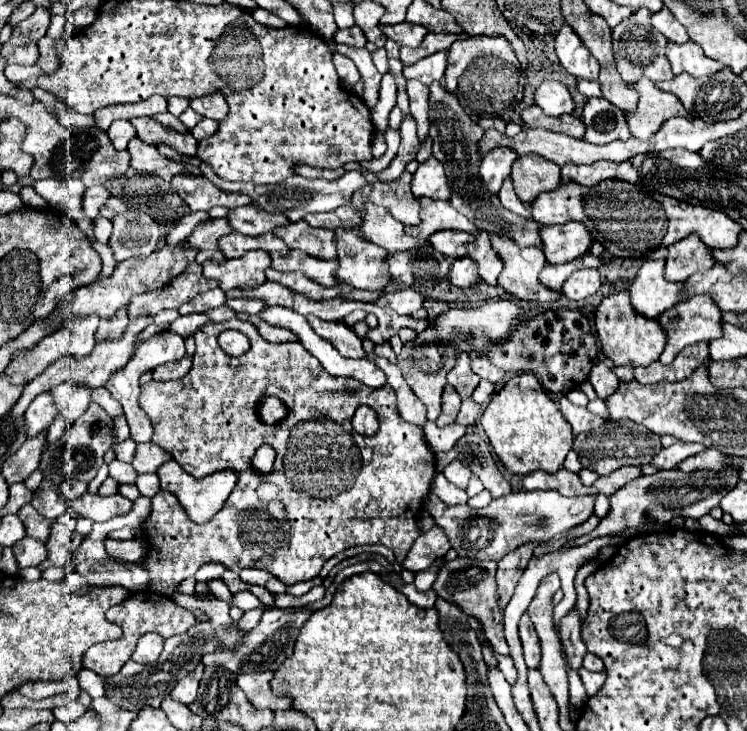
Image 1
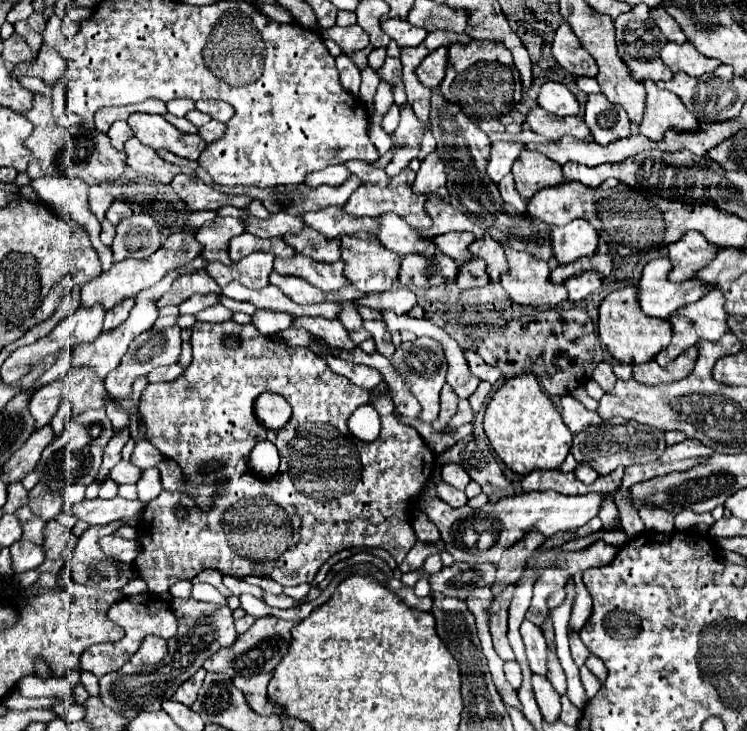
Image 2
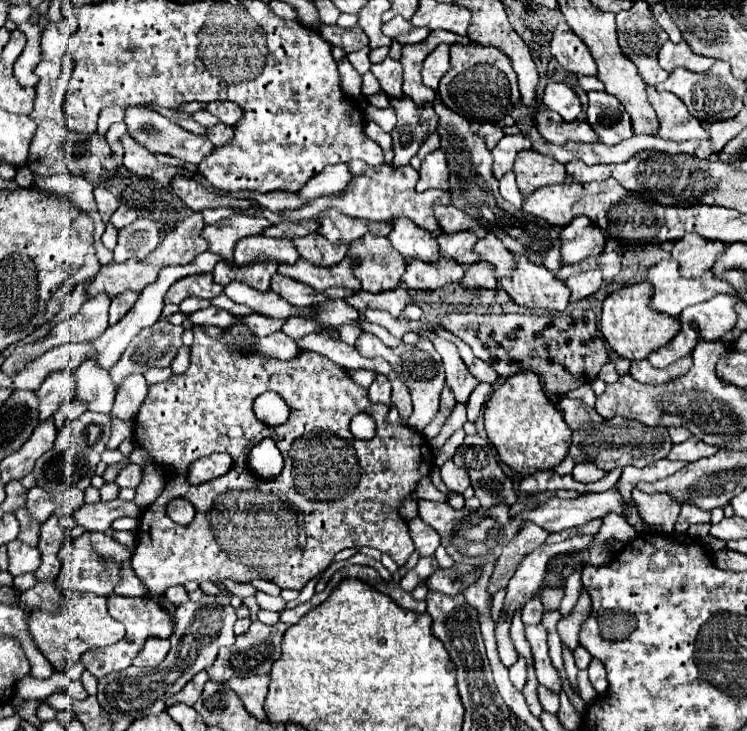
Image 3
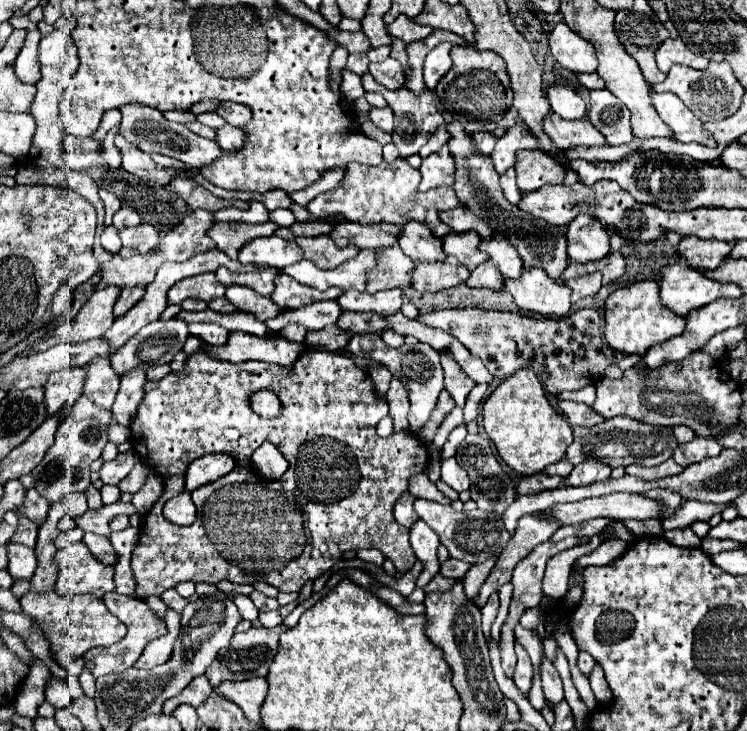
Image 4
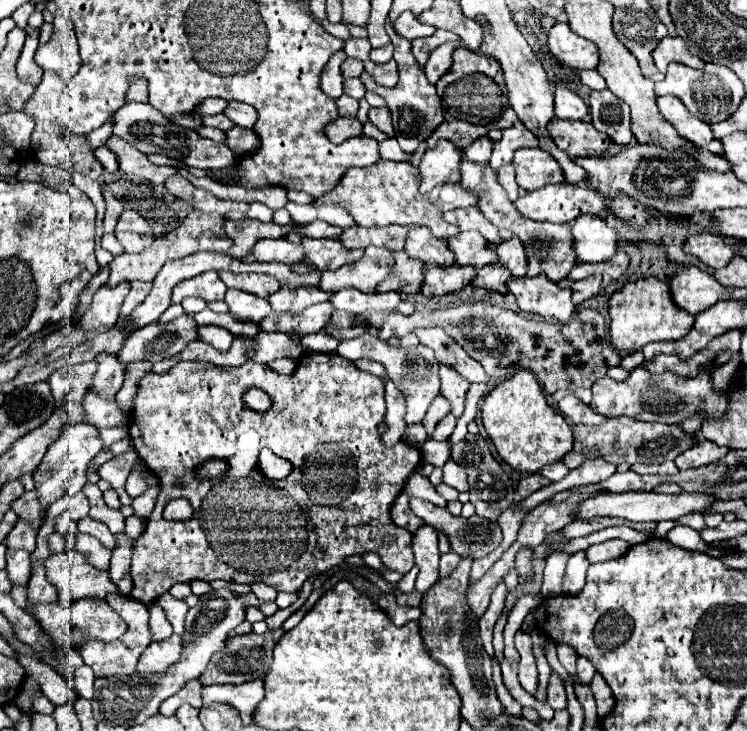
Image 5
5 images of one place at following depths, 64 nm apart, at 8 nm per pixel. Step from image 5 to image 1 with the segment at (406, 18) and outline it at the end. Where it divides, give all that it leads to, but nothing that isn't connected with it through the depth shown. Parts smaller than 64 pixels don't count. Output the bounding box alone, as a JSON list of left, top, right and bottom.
[382,22,428,48]

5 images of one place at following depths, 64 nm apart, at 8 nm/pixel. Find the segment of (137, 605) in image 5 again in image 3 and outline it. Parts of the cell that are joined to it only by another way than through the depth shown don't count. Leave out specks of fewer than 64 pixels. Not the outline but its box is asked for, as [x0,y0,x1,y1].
[82,594,172,678]

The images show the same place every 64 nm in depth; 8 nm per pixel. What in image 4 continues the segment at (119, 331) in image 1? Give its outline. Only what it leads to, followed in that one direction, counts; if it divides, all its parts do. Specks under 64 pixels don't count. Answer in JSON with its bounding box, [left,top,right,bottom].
[114,288,144,316]

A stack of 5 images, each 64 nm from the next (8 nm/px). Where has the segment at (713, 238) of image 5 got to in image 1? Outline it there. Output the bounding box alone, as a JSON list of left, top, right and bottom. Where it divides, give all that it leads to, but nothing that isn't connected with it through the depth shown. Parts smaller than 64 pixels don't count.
[666,234,714,282]

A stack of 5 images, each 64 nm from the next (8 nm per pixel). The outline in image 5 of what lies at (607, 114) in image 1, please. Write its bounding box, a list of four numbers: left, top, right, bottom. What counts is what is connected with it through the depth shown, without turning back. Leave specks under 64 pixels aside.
[590,88,634,144]

